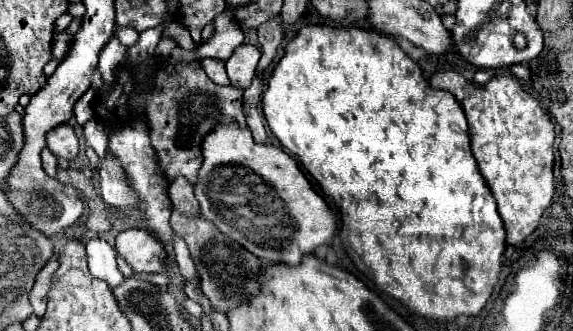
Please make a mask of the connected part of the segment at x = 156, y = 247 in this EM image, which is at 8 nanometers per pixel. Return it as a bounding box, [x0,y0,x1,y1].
[114,228,166,274]

